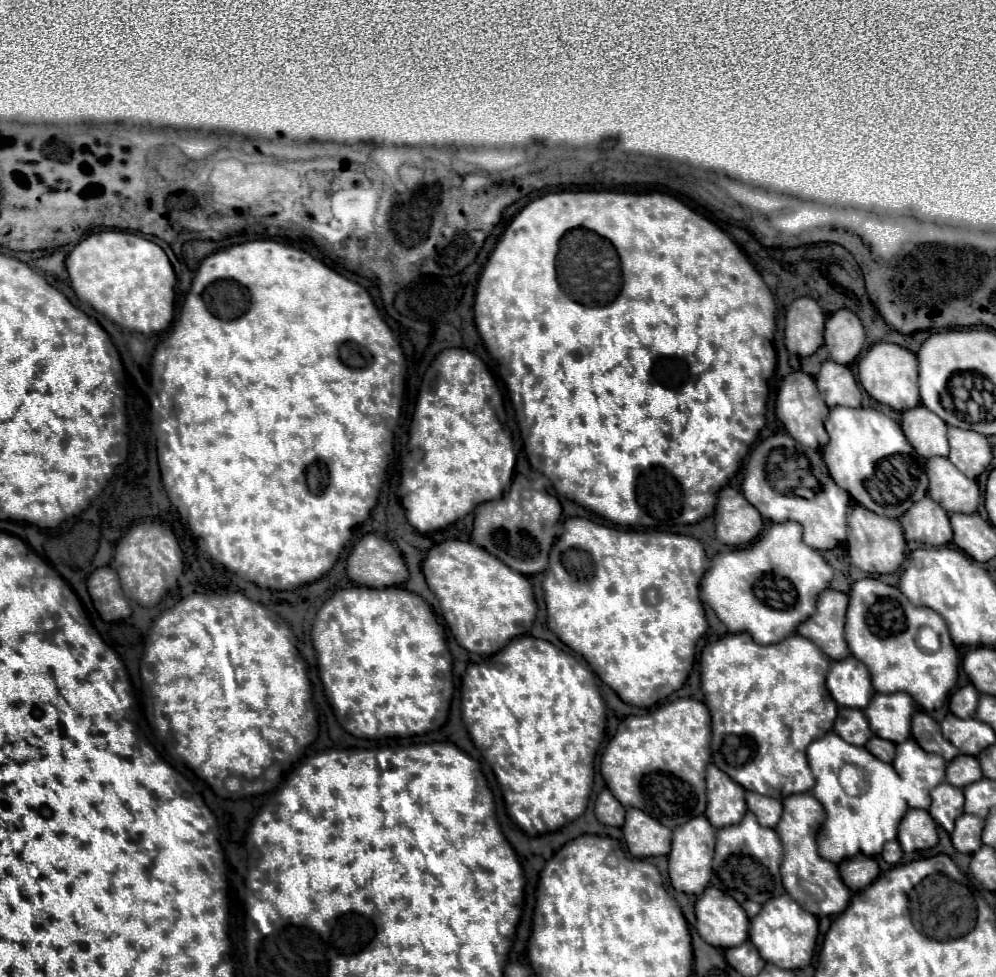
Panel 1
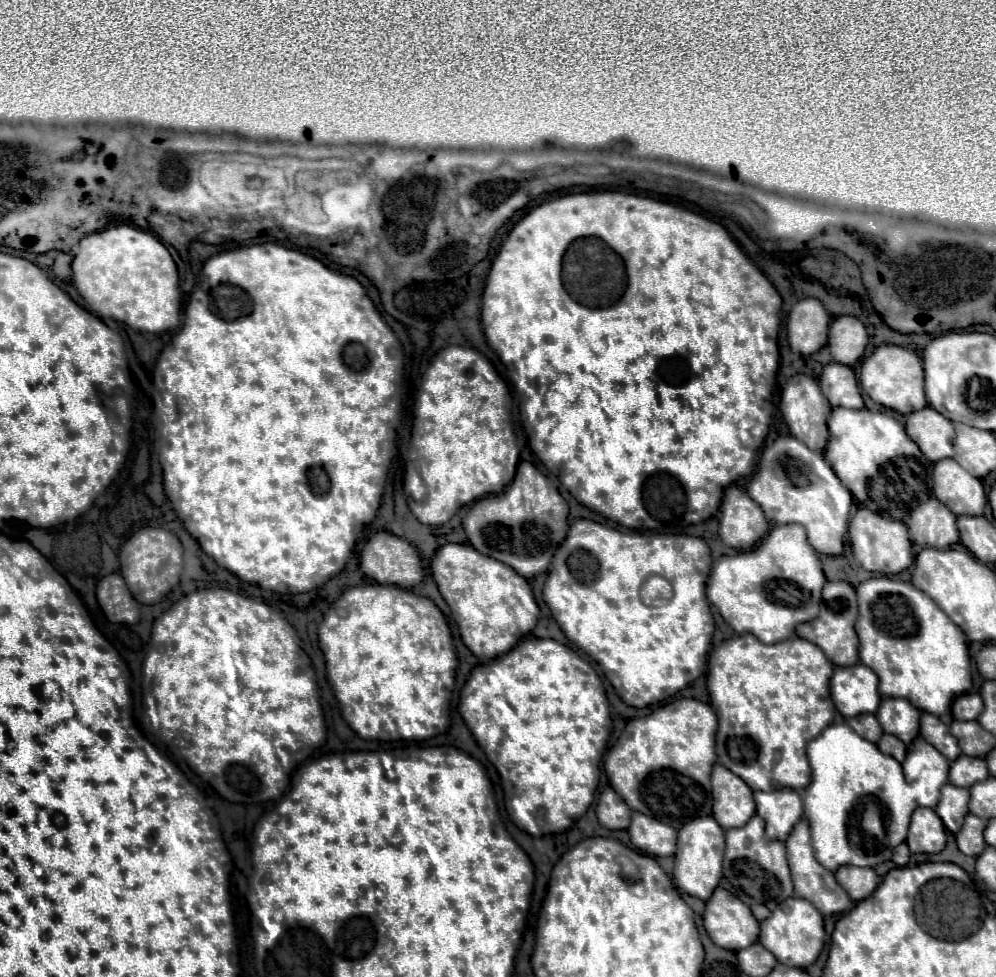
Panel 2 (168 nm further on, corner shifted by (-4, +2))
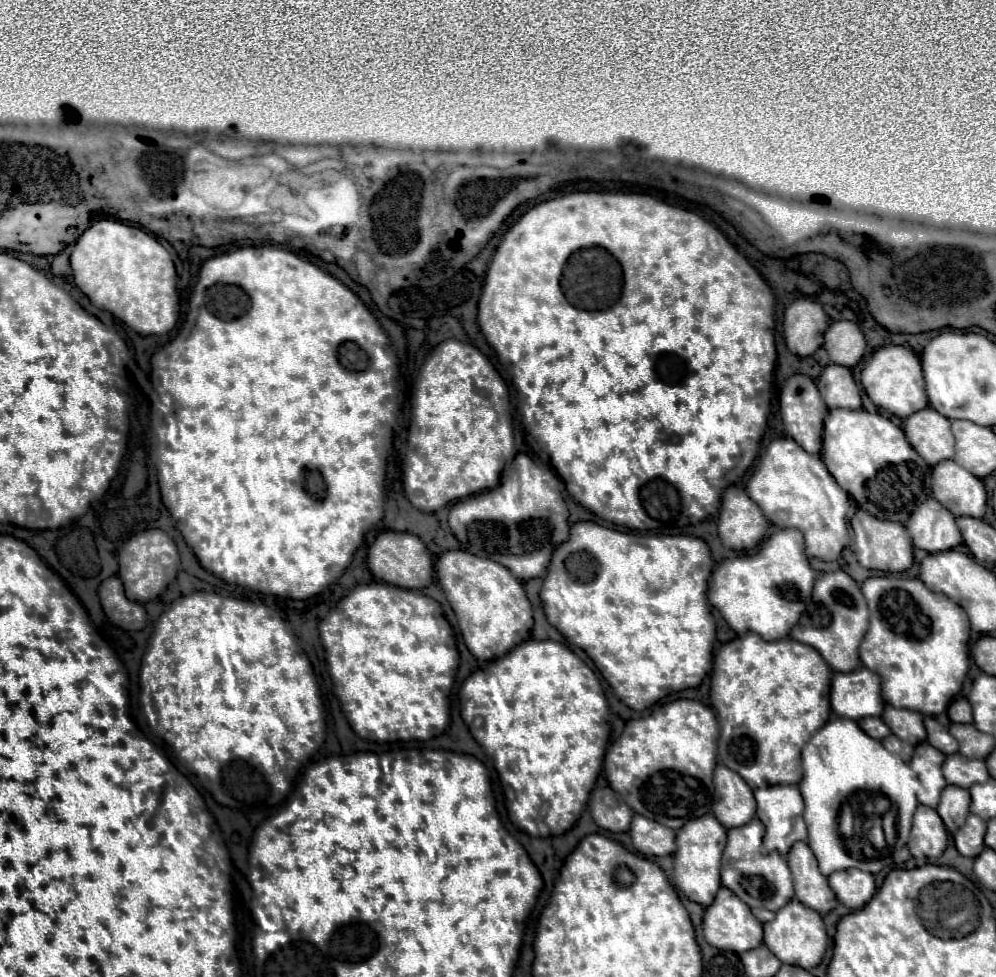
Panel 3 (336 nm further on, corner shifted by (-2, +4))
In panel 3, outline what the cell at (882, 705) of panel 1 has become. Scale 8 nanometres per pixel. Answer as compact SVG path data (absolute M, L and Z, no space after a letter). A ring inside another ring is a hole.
M885 706L883 716L881 716L891 732L899 736L901 740L909 744L919 744L925 740L925 726L923 726L923 716L915 714L913 710L899 710L895 706Z

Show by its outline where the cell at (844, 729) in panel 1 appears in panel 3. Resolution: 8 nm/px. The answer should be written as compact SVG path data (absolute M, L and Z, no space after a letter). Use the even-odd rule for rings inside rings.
M861 718L859 726L865 734L871 734L871 738L875 738L875 740L881 740L891 734L889 728L885 730L885 722L881 718Z

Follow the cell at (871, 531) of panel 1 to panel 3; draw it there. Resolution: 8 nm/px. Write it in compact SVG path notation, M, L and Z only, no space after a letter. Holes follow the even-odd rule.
M857 510L849 520L853 530L853 550L861 566L879 572L903 572L913 564L913 544L903 524L899 522L883 522L865 510Z

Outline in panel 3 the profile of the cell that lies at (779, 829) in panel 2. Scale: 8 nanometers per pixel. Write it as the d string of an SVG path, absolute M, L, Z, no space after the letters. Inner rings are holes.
M799 786L759 788L755 790L755 800L757 800L757 818L765 824L763 852L777 850L779 854L785 856L797 840L807 840L807 828L803 822L803 798Z

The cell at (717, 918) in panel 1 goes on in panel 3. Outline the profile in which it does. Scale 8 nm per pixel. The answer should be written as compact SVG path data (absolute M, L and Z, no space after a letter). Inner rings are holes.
M719 888L715 902L705 908L703 936L711 946L715 946L719 950L731 950L731 952L741 954L741 952L753 950L755 946L759 946L763 942L763 924L751 914L751 910L745 902L741 902L739 898L735 898L735 894L731 894L731 890Z

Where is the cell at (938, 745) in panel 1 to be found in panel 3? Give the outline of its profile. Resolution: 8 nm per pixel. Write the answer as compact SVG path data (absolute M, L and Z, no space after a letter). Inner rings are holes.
M927 716L925 718L925 728L927 728L927 742L931 746L941 750L943 754L955 754L957 752L957 748L959 748L957 740L949 734L949 730L943 724L939 724L935 718Z

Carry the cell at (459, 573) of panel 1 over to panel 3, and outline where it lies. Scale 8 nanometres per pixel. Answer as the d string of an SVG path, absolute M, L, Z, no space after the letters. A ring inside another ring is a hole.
M449 550L439 556L435 570L439 584L457 616L463 640L475 658L499 658L513 646L531 638L527 636L533 628L531 602L527 600L521 580L517 580L505 566L465 550Z

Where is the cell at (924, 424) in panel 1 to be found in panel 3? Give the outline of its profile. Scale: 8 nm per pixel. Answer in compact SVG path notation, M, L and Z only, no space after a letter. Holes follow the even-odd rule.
M923 408L911 414L905 420L903 430L915 452L929 466L953 458L955 438L951 434L951 422L949 418L943 418L943 414L939 414L937 410Z

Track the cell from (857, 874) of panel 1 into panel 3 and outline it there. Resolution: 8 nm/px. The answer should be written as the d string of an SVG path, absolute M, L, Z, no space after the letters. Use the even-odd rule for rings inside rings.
M837 870L829 876L829 886L835 890L841 904L859 910L875 894L875 878L865 870Z

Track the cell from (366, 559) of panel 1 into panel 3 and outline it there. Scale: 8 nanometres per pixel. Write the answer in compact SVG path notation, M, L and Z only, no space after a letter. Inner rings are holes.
M391 530L381 532L369 548L367 566L377 580L383 580L383 582L399 586L399 588L409 588L409 590L425 588L433 576L431 554L427 552L427 548L419 536L407 534L407 532L391 532Z

